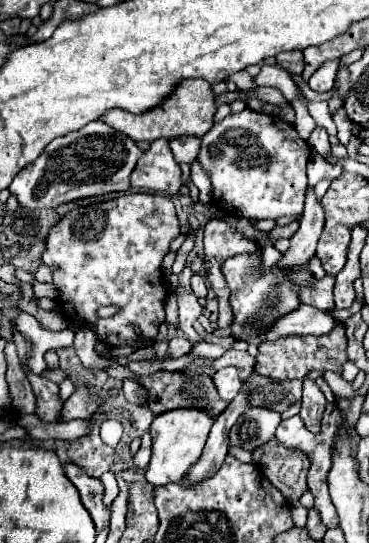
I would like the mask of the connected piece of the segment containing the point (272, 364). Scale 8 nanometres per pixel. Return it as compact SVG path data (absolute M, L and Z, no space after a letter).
M338 323L328 335L320 337L300 337L300 335L286 335L276 341L264 341L260 345L256 365L254 369L270 379L304 379L310 371L334 371L342 373L342 365L346 363L346 335L344 335L344 325Z

